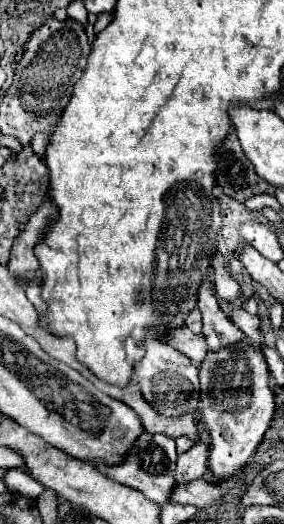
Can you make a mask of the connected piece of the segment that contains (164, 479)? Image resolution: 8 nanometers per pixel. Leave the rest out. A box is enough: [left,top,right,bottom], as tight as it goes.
[97,433,177,505]

